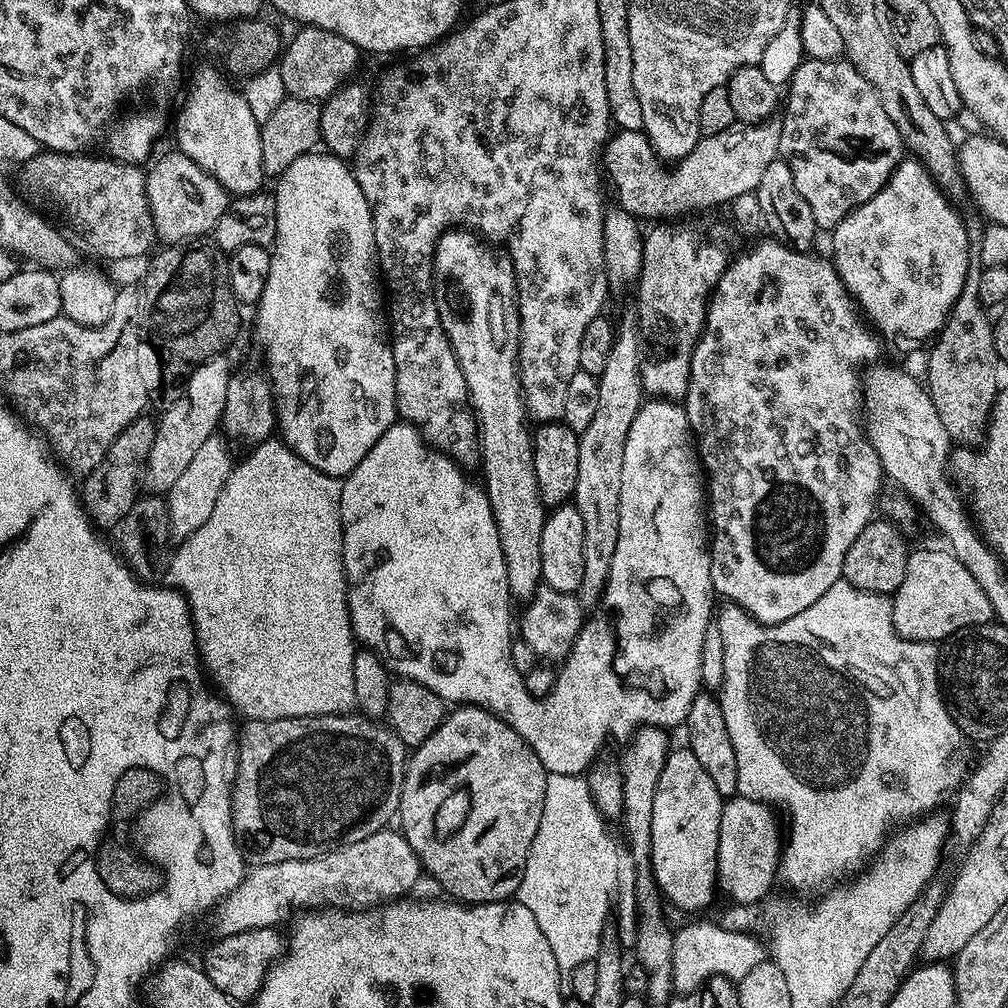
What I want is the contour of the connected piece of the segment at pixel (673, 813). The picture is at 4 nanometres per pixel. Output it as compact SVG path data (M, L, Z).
M686 746L669 751L658 790L654 794L652 877L663 899L676 908L692 912L704 908L718 896L716 851L725 797L714 790L714 782L702 770L698 758Z

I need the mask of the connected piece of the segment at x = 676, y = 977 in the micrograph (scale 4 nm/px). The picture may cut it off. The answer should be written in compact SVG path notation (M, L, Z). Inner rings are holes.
M696 920L675 931L672 938L672 987L677 993L692 992L701 988L712 976L724 976L738 982L754 970L759 962L752 960L752 943L757 937L748 932L727 932L720 924Z

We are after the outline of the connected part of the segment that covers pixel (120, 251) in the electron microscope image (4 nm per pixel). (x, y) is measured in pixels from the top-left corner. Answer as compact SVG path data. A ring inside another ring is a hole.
M42 150L19 169L19 191L29 201L41 200L57 208L68 219L69 226L78 235L84 236L85 246L94 255L104 260L147 257L158 237L148 205L145 169L138 164L123 164L121 160L111 159L104 154L92 155L96 154Z

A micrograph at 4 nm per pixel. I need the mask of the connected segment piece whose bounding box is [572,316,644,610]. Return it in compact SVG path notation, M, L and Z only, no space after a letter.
M634 316L624 318L616 326L617 333L614 346L611 347L609 361L599 379L598 405L593 421L579 437L577 485L572 503L582 515L582 526L585 527L585 537L582 538L582 582L576 595L586 610L595 609L600 596L605 590L606 578L609 577L611 559L614 558L618 542L618 498L621 494L622 457L625 453L626 434L630 423L637 416L637 410L644 400L641 386L640 354L642 345L639 337L639 319Z

